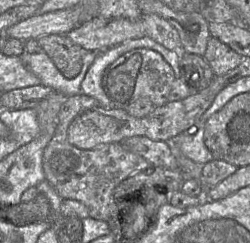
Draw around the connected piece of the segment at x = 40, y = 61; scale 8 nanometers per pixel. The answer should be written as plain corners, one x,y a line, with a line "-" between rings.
43,51
36,53
35,59
29,59
32,65
32,73
37,76
41,84
59,92
64,96
74,96
81,93
81,83
86,72
93,64
99,53
104,51
88,51
82,57
81,72
74,78
66,78
56,67
51,58

